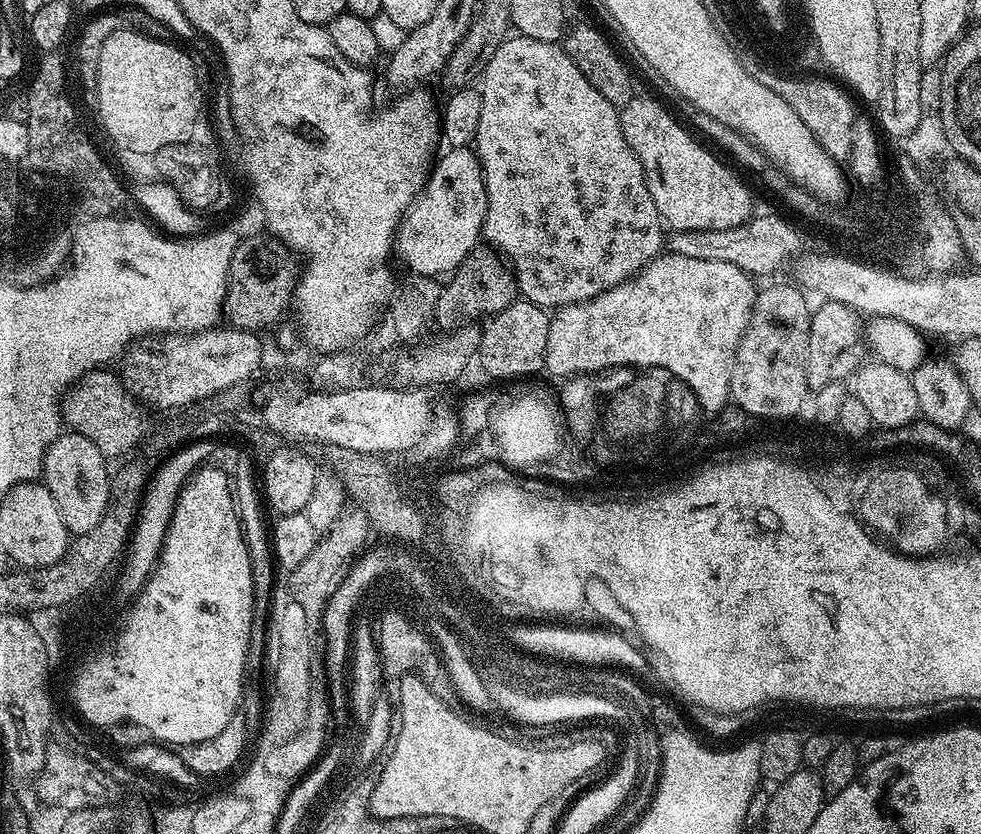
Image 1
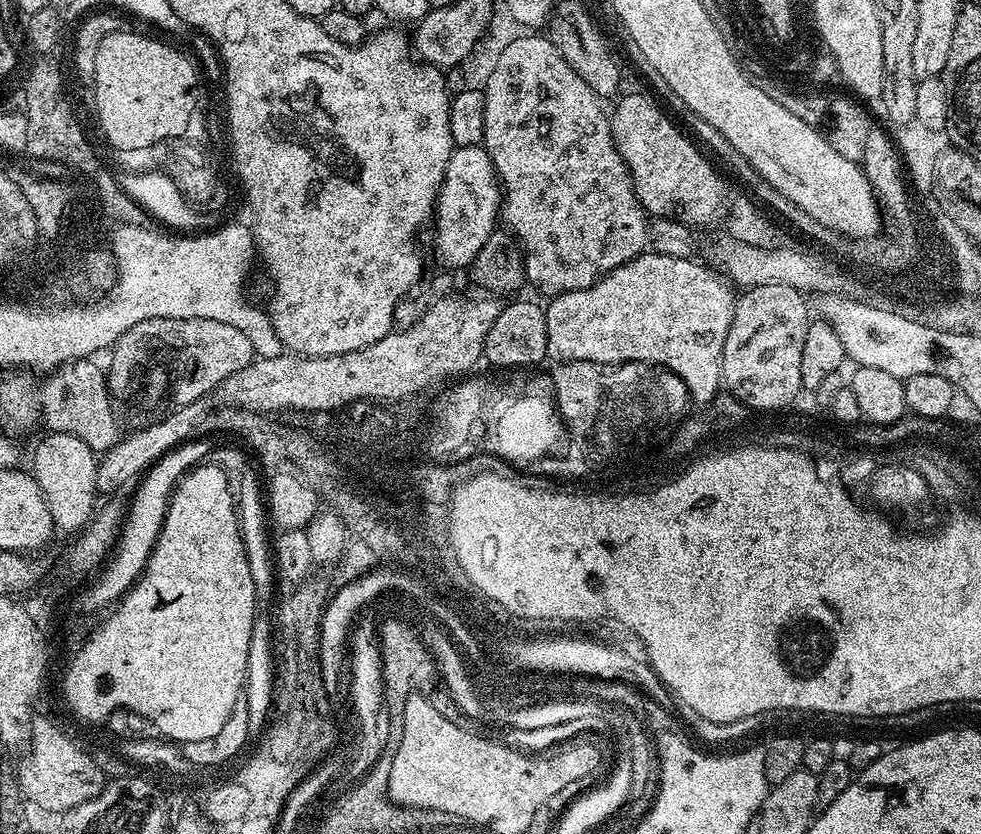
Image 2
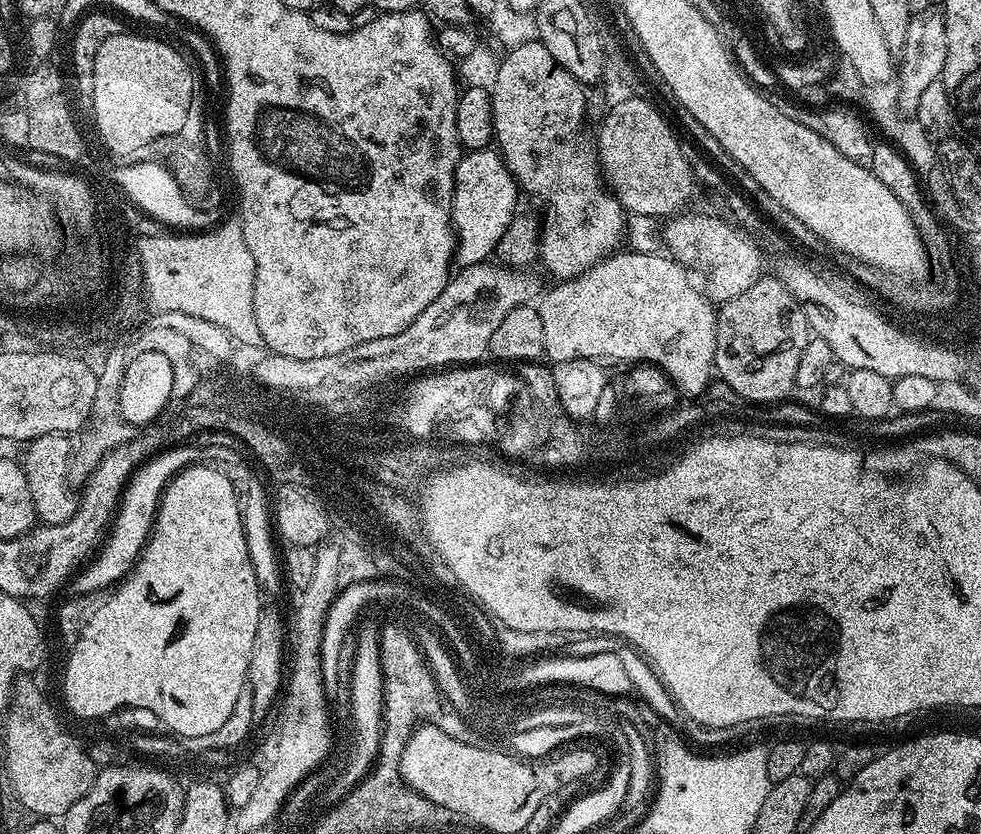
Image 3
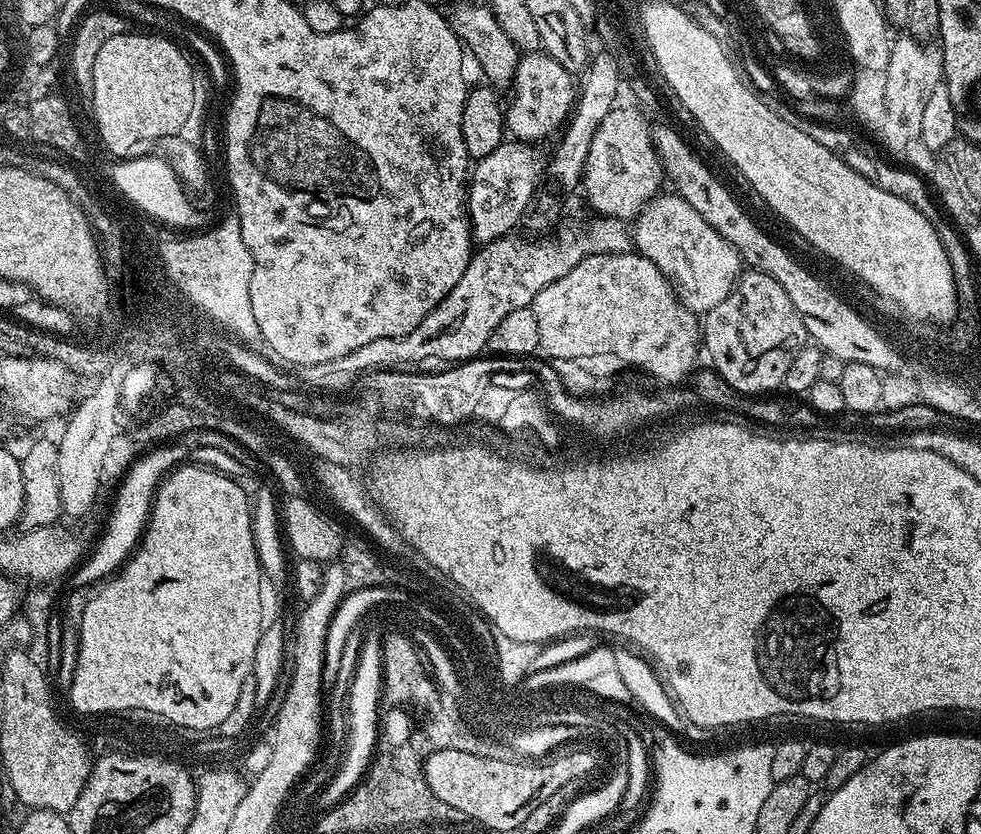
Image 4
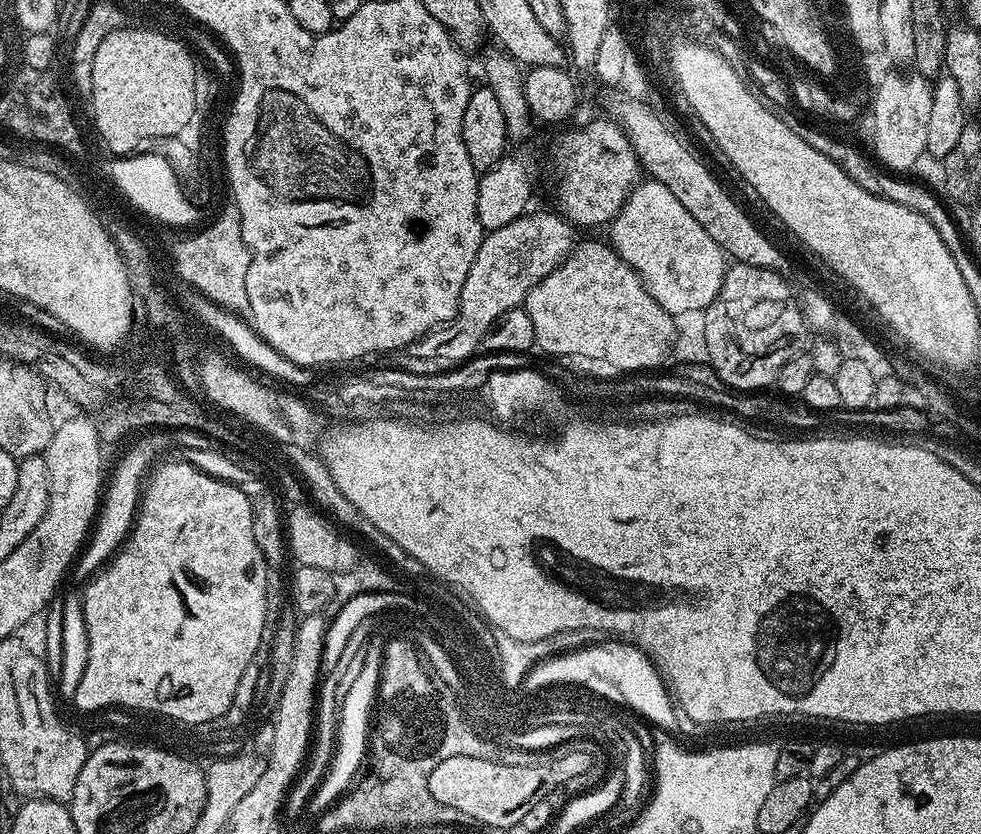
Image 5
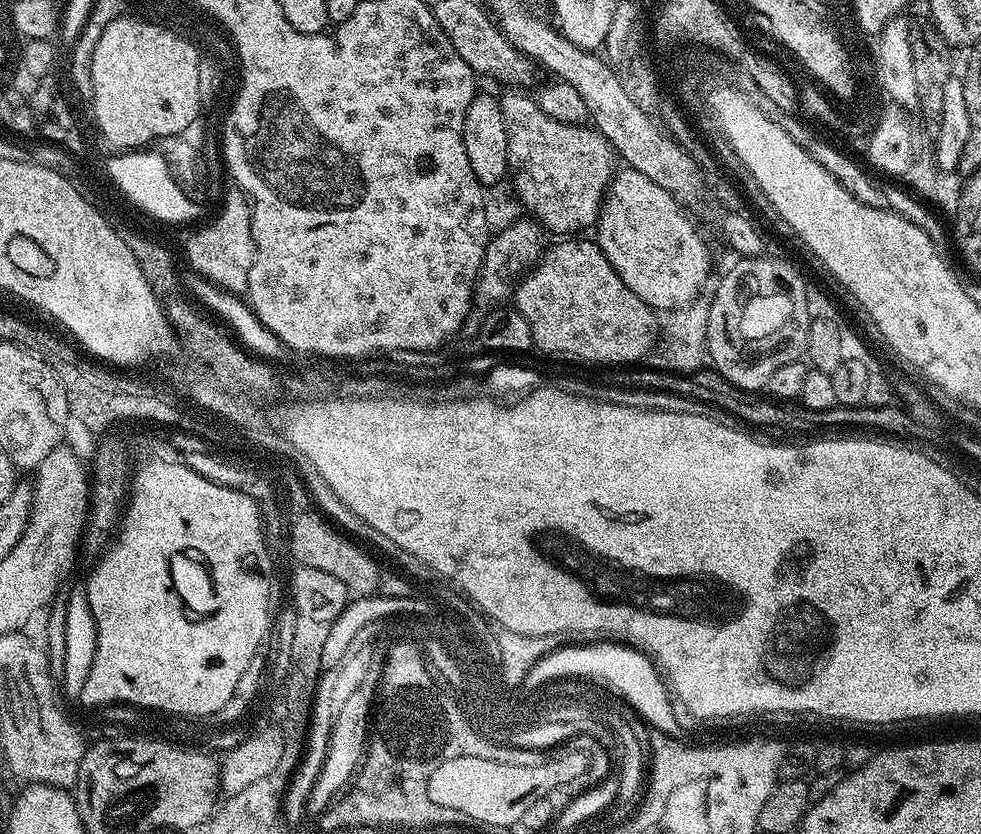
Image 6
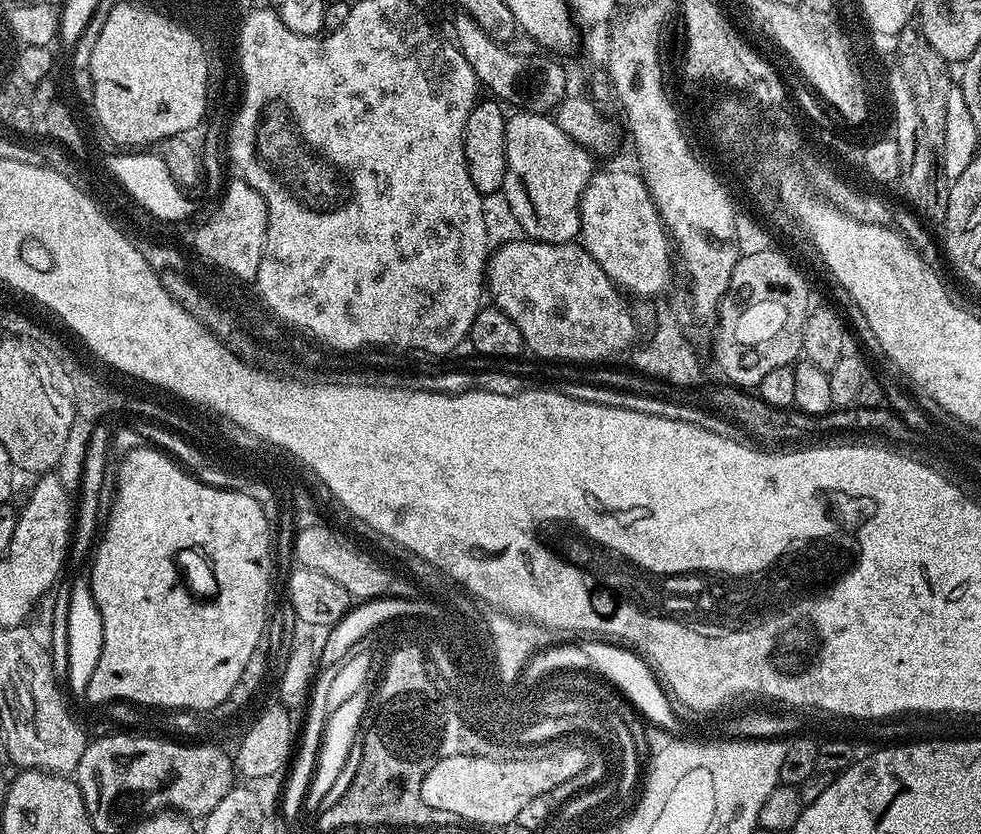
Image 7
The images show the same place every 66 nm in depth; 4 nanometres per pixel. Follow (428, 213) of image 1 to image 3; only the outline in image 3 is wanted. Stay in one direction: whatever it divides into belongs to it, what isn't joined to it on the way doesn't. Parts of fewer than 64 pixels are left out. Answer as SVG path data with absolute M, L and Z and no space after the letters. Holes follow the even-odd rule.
M487 147L461 155L455 168L451 200L451 218L457 242L454 258L459 267L483 264L493 255L496 244L517 215L518 196L519 185L497 149Z

